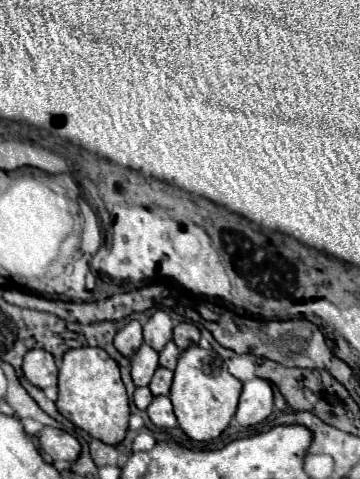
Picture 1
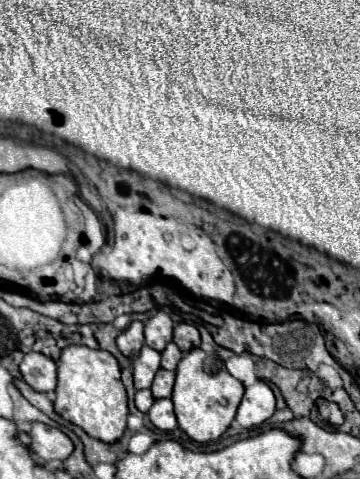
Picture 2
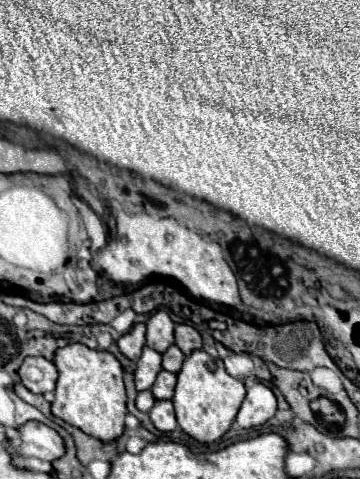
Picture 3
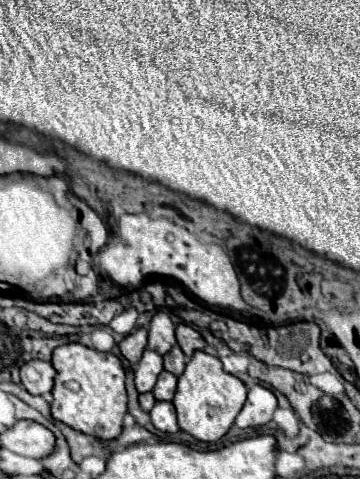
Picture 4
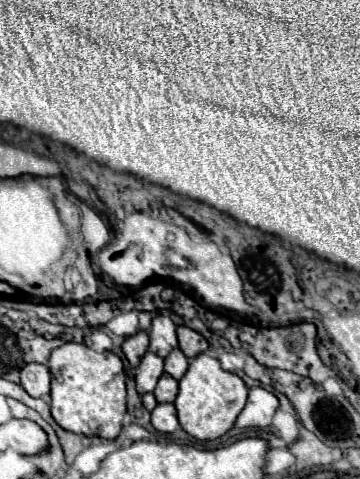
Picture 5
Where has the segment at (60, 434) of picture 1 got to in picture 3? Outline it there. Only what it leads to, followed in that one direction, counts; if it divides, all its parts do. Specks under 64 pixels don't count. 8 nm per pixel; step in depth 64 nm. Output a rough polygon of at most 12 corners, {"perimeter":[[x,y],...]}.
{"perimeter":[[40,422],[18,428],[18,456],[52,462],[64,454],[56,430]]}

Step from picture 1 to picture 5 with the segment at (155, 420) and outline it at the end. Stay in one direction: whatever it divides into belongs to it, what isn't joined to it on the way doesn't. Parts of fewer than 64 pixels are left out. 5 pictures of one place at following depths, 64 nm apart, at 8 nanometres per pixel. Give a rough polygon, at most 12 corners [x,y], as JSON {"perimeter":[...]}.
{"perimeter":[[174,404],[152,410],[158,432],[174,432],[180,422]]}

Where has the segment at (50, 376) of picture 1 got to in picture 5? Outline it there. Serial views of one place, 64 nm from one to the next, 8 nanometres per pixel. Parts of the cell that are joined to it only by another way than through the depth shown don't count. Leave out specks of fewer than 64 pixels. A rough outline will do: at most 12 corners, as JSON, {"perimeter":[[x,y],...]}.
{"perimeter":[[26,364],[22,388],[34,398],[50,392],[50,372],[44,364]]}

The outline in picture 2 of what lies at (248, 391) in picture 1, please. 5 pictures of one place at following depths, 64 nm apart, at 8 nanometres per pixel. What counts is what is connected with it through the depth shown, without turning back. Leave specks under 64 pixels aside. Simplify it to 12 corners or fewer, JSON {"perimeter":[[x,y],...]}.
{"perimeter":[[256,380],[246,388],[236,422],[252,428],[276,410],[274,392]]}

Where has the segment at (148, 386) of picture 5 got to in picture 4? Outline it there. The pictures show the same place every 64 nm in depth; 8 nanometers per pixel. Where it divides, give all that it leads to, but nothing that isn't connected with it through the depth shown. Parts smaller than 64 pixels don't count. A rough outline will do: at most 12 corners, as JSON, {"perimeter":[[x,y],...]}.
{"perimeter":[[146,350],[136,372],[136,390],[150,392],[162,372],[162,356]]}

